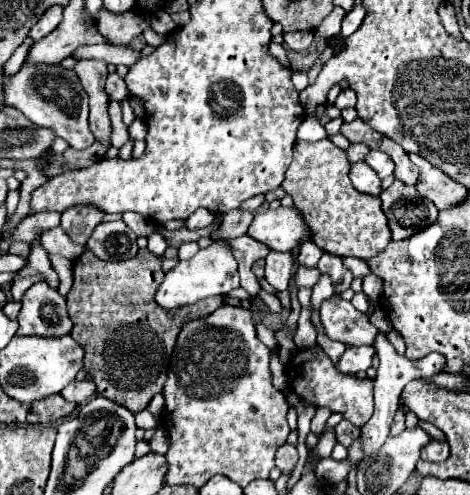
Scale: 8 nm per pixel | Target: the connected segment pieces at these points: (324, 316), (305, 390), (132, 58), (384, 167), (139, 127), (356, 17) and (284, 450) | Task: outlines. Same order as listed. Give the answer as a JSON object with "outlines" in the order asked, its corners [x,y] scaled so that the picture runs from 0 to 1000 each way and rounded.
{"outlines":[[[[706,598],[681,622],[681,651],[694,679],[740,699],[770,699],[796,691],[800,659],[787,655],[783,638],[762,630],[745,610]]],[[[681,699],[630,707],[609,739],[613,760],[617,760],[617,784],[638,800],[638,808],[664,816],[664,820],[689,820],[702,832],[728,836],[736,848],[745,848],[757,865],[770,865],[791,832],[796,832],[796,788],[791,788],[791,768],[757,764],[745,756],[723,756],[698,715]]],[[[204,89],[204,93],[172,93],[160,101],[157,111],[164,119],[204,119],[221,121],[230,129],[268,129],[281,133],[294,117],[298,105],[281,101],[272,93],[234,93],[234,89]]],[[[787,303],[774,319],[774,327],[809,356],[809,360],[821,360],[821,356],[834,356],[838,352],[838,327],[830,323],[830,315],[821,315],[821,307],[813,303]]],[[[287,240],[285,246],[272,255],[274,277],[283,283],[306,283],[311,267],[313,251],[304,240]]],[[[757,4],[753,20],[749,20],[745,28],[736,28],[736,32],[732,32],[732,40],[728,40],[723,73],[728,73],[728,77],[740,77],[749,65],[757,65],[757,61],[766,57],[766,48],[770,48],[774,32],[779,32],[779,16],[774,16],[766,4]]],[[[604,897],[600,905],[591,905],[591,913],[587,913],[587,945],[591,945],[600,958],[621,962],[630,937],[634,937],[634,913],[630,913],[626,901]]]]}

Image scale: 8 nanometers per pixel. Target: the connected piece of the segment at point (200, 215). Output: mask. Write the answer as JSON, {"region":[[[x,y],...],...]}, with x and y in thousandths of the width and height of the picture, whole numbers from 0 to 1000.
{"region":[[[421,420],[404,440],[391,444],[391,457],[396,457],[400,465],[421,465],[421,461],[438,461],[438,457],[447,457],[451,444],[455,444],[455,432],[451,432],[447,424],[438,424],[438,420]]]}

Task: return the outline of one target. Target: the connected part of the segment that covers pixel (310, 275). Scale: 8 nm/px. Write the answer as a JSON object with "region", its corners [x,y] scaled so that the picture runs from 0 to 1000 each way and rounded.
{"region":[[[636,535],[628,554],[628,574],[632,584],[666,582],[681,558],[681,547],[674,541],[651,541]]]}

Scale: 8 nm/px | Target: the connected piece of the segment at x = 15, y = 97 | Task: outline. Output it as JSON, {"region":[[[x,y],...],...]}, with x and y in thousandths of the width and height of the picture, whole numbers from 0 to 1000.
{"region":[[[47,129],[34,154],[9,162],[9,190],[13,214],[30,214],[77,255],[115,263],[115,271],[136,279],[149,291],[149,299],[179,303],[200,291],[200,271],[187,259],[187,194],[183,186],[174,186],[166,154],[153,141],[140,141],[128,129]]]}

